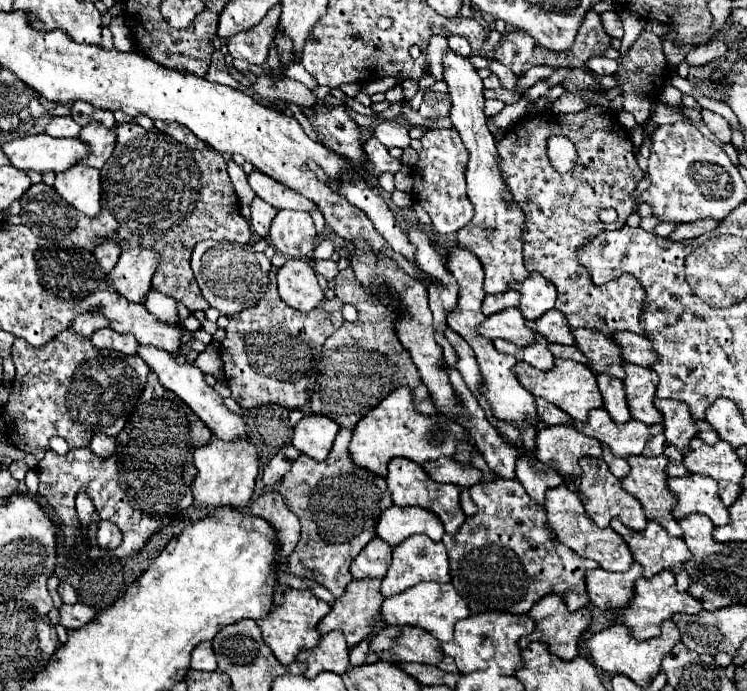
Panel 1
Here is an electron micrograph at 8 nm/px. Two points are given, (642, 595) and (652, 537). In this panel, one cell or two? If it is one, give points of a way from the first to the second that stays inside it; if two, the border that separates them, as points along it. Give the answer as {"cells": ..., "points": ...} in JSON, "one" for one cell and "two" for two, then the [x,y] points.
{"cells":"two","points":[[642,577],[649,579],[663,570],[670,570],[676,578],[676,589],[679,592],[687,591]]}

